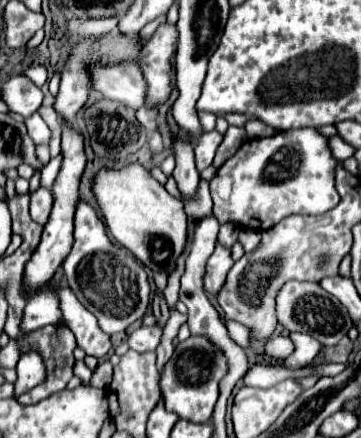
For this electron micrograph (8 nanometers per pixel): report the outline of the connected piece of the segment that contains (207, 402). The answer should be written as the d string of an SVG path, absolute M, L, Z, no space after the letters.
M188 338L174 348L172 358L162 368L160 390L164 398L166 410L178 414L190 422L208 422L218 400L218 382L226 372L226 362L222 362L222 354L206 342L206 338Z

